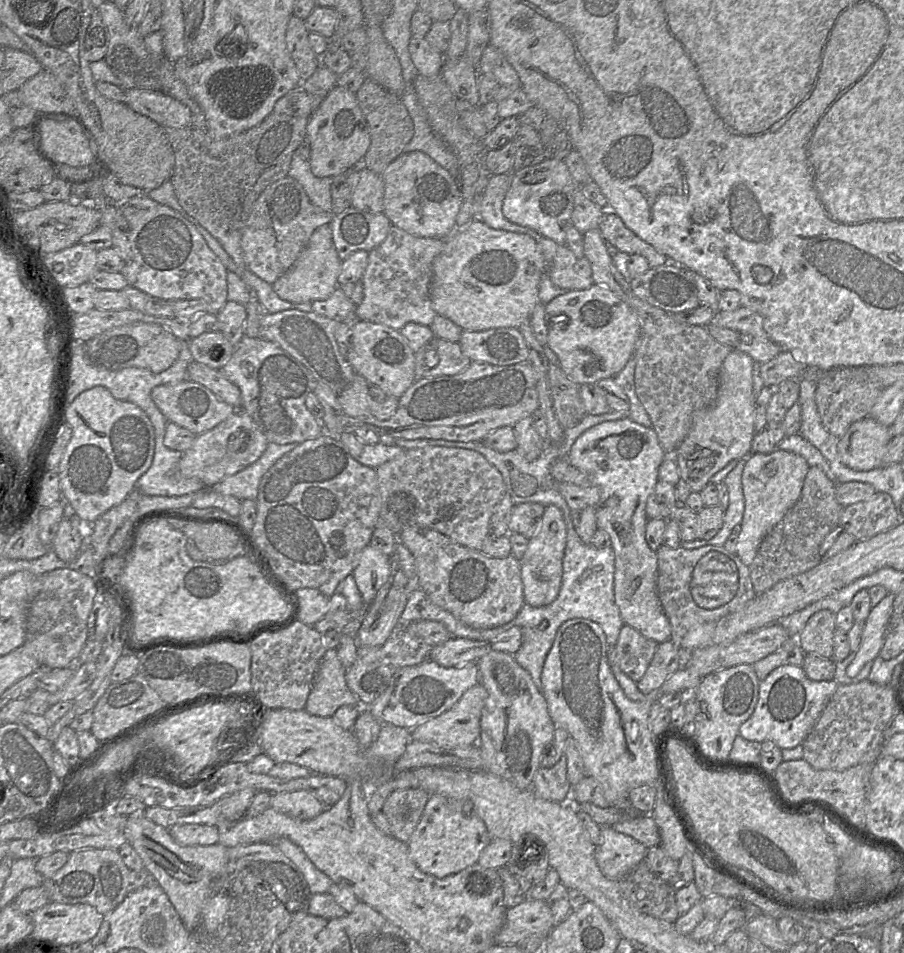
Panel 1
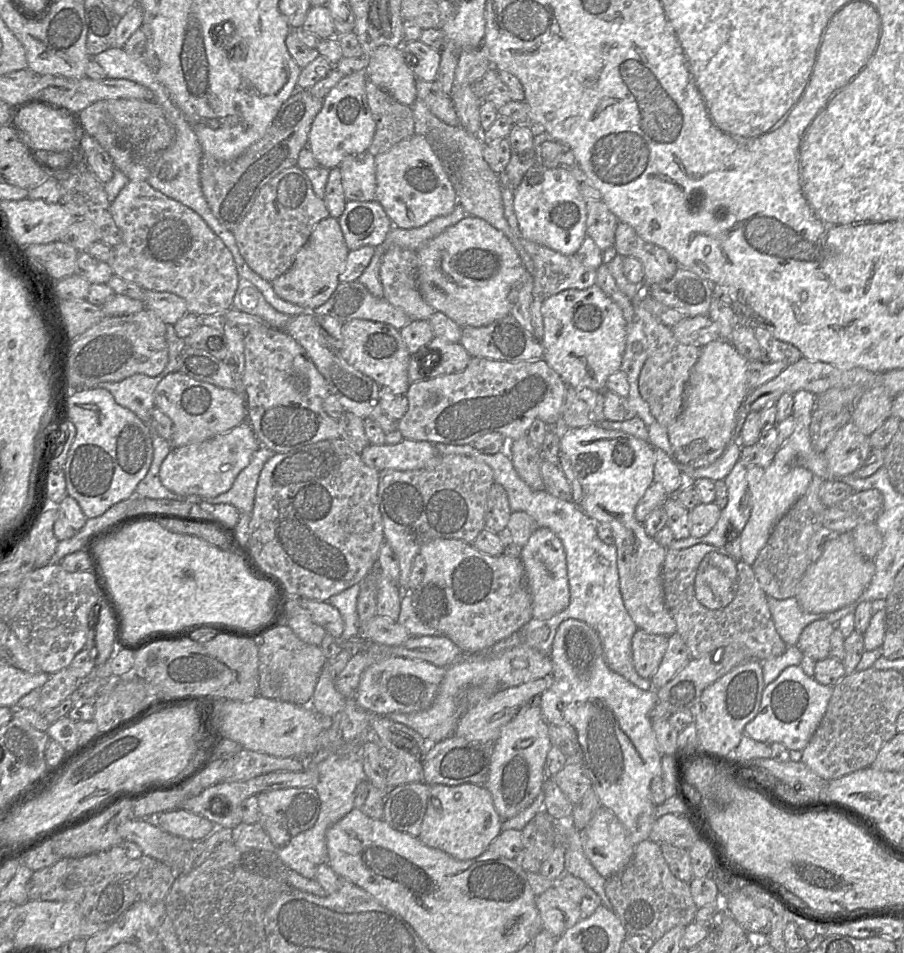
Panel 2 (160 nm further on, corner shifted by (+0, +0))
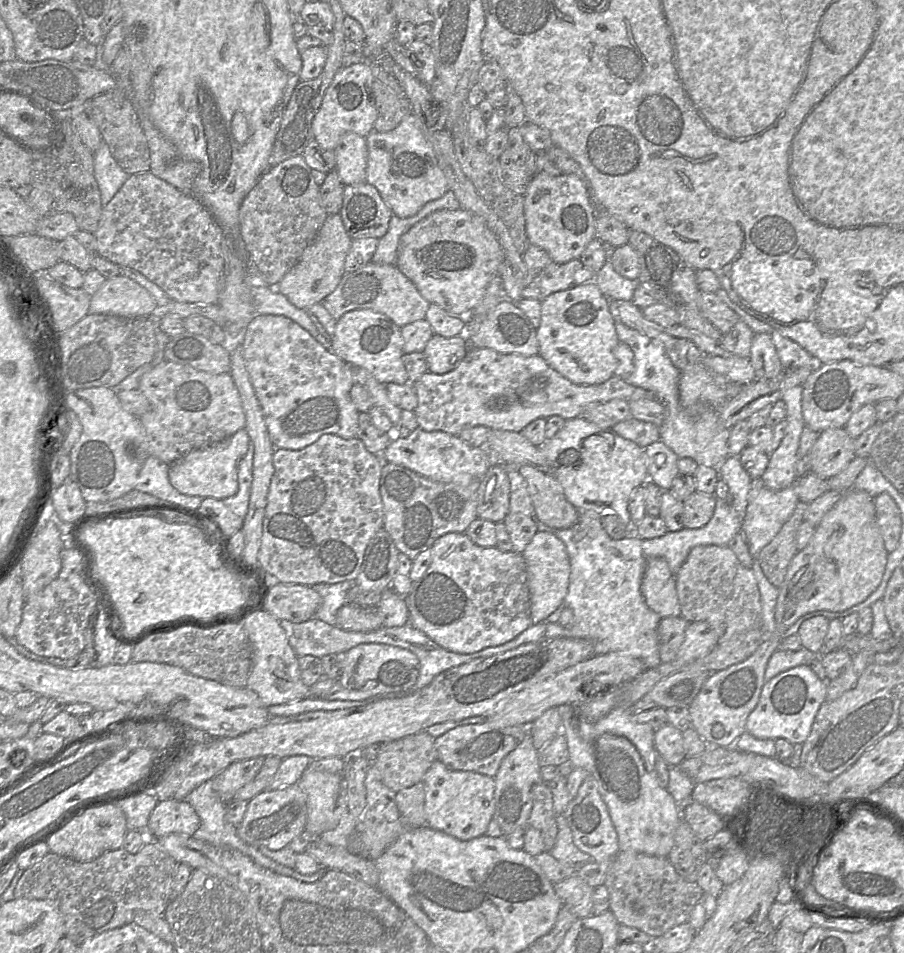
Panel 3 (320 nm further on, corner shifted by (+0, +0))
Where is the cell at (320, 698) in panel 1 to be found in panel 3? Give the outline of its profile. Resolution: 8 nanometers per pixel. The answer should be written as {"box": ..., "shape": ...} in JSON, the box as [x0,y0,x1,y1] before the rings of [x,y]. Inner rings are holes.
{"box":[422,761,495,841],"shape":[[[440,761],[432,763],[422,783],[425,790],[425,814],[428,827],[461,841],[485,835],[495,812],[495,780],[483,774],[448,769]]]}

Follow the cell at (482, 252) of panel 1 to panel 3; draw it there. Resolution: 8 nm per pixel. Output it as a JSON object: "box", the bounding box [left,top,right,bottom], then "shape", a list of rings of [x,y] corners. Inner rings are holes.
{"box":[396,208,502,316],"shape":[[[459,208],[434,211],[405,232],[399,240],[396,265],[430,304],[466,316],[482,300],[493,277],[500,275],[502,261],[500,244],[486,223]]]}

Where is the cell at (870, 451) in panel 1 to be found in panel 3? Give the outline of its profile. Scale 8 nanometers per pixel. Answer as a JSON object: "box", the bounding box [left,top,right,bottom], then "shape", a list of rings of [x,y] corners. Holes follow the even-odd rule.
{"box":[810,428,855,479],"shape":[[[843,428],[821,431],[810,453],[810,473],[829,479],[840,473],[854,458],[855,439]]]}

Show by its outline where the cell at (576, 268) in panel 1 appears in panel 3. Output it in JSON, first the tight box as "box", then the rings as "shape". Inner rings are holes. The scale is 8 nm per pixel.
{"box":[523,244,595,301],"shape":[[[532,244],[523,253],[523,260],[526,266],[523,298],[542,301],[552,293],[594,280],[595,272],[580,259],[556,263],[545,250]]]}

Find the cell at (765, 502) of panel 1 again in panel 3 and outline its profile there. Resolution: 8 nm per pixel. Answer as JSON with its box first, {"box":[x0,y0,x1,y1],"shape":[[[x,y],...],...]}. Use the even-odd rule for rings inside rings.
{"box":[741,477,800,559],"shape":[[[761,477],[751,480],[741,533],[748,544],[750,554],[755,559],[793,514],[797,503],[800,501],[795,486],[796,483],[782,490],[771,490],[764,485]]]}

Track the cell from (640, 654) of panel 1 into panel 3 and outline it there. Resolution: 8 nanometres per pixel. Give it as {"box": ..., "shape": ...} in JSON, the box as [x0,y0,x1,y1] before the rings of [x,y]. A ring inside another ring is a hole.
{"box":[657,616,688,663],"shape":[[[670,616],[660,620],[657,632],[661,663],[668,663],[675,659],[684,641],[688,624],[681,616]]]}

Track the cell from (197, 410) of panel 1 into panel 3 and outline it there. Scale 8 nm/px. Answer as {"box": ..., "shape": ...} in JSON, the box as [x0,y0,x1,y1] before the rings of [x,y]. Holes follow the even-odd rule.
{"box":[138,361,245,465],"shape":[[[164,361],[141,377],[138,389],[149,401],[149,410],[140,417],[145,435],[145,450],[148,455],[169,465],[193,450],[218,443],[244,429],[245,415],[241,399],[229,373],[212,374],[189,365]]]}

